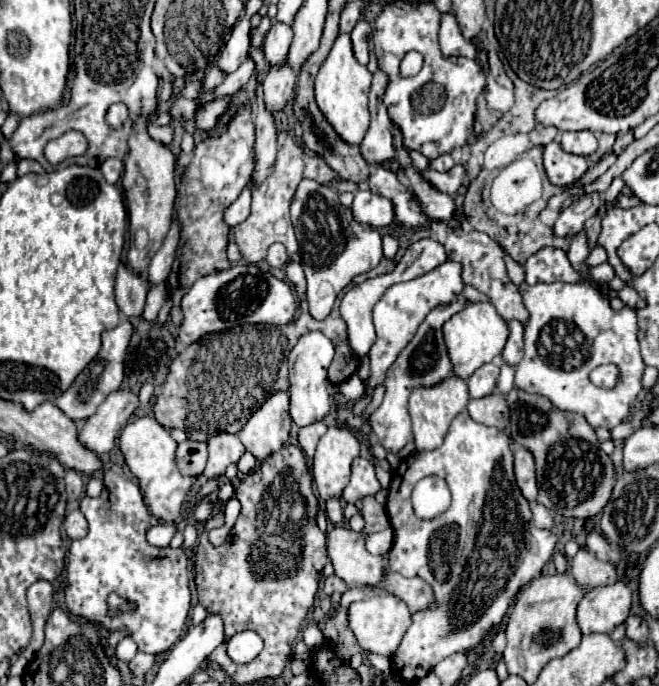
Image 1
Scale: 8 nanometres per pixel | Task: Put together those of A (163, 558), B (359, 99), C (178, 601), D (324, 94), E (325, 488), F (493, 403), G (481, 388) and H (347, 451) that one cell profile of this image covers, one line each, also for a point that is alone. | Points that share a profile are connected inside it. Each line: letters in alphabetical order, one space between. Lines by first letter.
A C
B D
E H
F
G

